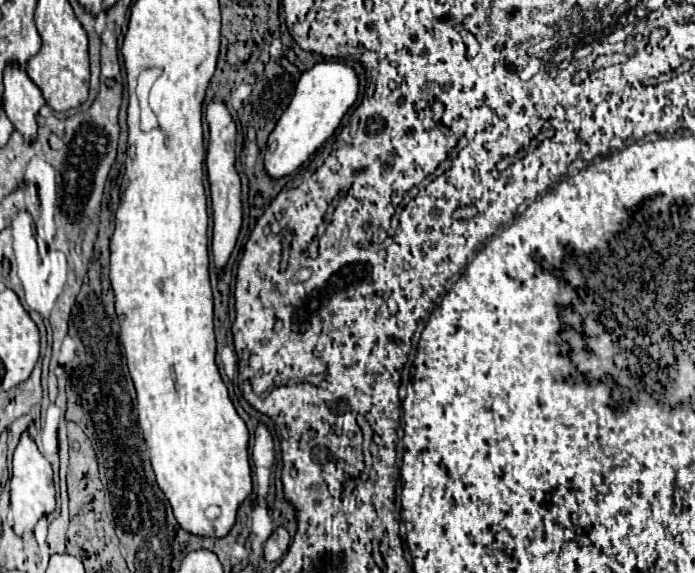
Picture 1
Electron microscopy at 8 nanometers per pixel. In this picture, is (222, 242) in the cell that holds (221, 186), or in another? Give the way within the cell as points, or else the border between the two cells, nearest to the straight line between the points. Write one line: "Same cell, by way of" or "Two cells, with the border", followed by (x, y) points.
Same cell, by way of (221, 214)

